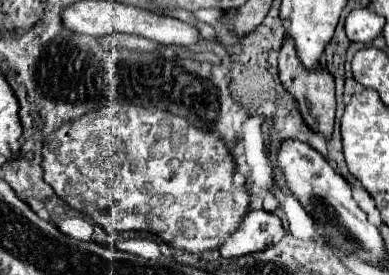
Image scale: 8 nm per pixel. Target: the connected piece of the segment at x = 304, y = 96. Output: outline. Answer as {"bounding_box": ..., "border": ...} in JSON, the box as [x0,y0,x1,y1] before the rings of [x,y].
{"bounding_box":[280,36,336,138],"border":[[[286,36],[280,58],[280,80],[282,86],[286,86],[286,90],[296,98],[298,108],[304,116],[304,122],[314,130],[324,134],[326,138],[332,134],[332,126],[334,126],[334,112],[336,112],[336,96],[334,96],[334,76],[328,72],[326,66],[318,66],[318,68],[304,68],[304,64],[300,62],[296,48],[294,48],[294,40],[290,40],[290,36]]]}

